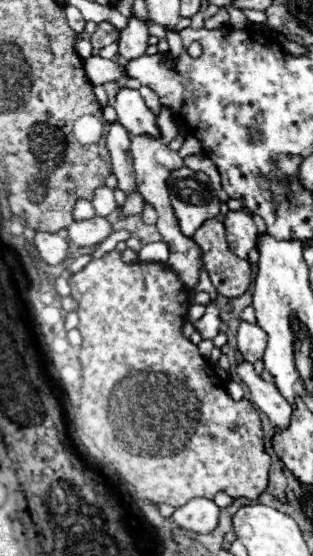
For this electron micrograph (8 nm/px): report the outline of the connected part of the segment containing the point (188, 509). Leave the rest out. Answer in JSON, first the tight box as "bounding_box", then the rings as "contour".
{"bounding_box":[172,498,218,534],"contour":[[[192,498],[182,508],[176,508],[172,514],[172,520],[176,526],[196,532],[196,534],[208,534],[218,524],[218,506],[212,500],[206,498]]]}

